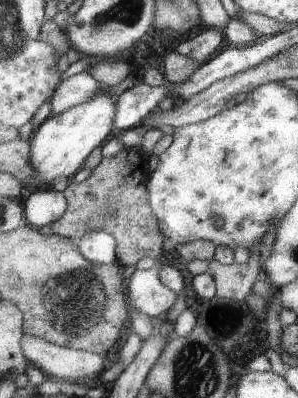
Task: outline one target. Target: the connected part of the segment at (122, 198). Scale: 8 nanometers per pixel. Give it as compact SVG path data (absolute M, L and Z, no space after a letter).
M135 147L123 150L123 152L119 152L115 158L104 158L101 166L93 171L92 175L87 180L81 182L80 184L71 183L68 186L68 189L64 192L67 196L67 199L69 200L69 210L67 214L65 214L65 216L63 216L63 218L60 220L57 220L56 222L49 224L47 227L44 227L42 229L42 233L45 235L60 235L79 243L81 240L83 240L83 238L85 238L85 236L87 236L89 232L102 232L105 230L106 232L111 232L111 234L113 234L118 239L118 258L123 260L123 262L125 262L125 264L127 264L127 266L130 268L135 269L137 264L145 257L153 257L157 262L164 260L164 255L166 254L166 251L163 249L163 246L165 246L165 235L162 230L162 225L160 224L160 218L154 212L153 204L151 202L150 190L148 189L148 184L153 174L151 170L145 166L148 158L149 156L147 154L141 151L141 149L137 149Z

